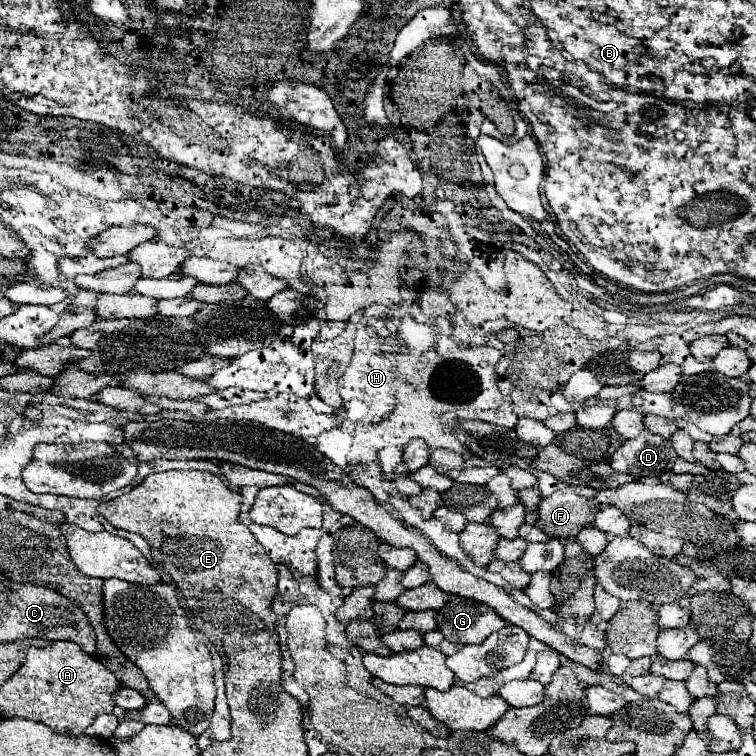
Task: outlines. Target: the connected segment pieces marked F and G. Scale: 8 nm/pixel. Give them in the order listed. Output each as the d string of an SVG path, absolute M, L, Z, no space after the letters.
M567 489L555 491L553 495L541 499L537 513L537 527L545 531L551 539L575 537L585 525L591 525L599 505L593 499L579 497Z
M455 597L437 611L437 629L455 645L483 643L503 625L503 617L499 617L489 605L465 597Z

